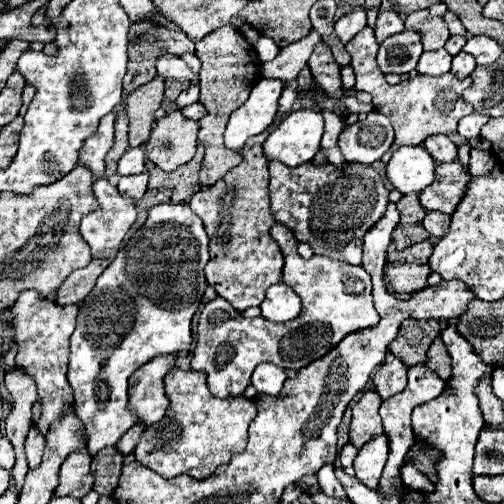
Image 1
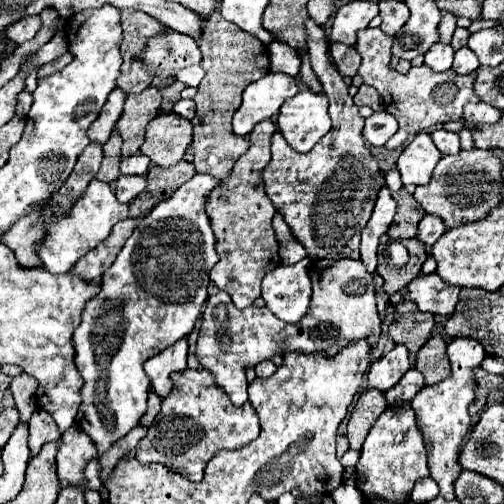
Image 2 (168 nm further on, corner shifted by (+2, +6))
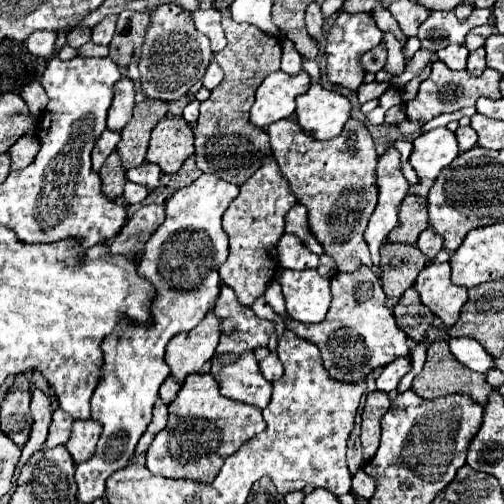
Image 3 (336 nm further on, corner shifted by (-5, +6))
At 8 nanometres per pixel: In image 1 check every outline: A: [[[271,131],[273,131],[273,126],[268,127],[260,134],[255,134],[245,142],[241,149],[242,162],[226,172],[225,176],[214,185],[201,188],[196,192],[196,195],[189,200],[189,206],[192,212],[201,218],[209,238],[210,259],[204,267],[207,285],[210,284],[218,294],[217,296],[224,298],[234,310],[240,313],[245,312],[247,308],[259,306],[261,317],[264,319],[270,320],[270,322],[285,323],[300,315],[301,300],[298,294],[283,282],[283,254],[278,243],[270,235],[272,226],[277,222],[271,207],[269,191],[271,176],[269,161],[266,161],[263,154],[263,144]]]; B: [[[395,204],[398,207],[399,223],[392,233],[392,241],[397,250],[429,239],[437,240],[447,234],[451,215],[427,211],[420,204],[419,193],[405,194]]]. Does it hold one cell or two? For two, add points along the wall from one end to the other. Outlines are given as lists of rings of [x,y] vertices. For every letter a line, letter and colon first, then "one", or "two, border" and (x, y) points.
A: two, border (282, 281), (274, 283), (265, 292), (259, 304), (260, 306)
B: two, border (427, 211), (421, 220), (421, 224), (432, 238)

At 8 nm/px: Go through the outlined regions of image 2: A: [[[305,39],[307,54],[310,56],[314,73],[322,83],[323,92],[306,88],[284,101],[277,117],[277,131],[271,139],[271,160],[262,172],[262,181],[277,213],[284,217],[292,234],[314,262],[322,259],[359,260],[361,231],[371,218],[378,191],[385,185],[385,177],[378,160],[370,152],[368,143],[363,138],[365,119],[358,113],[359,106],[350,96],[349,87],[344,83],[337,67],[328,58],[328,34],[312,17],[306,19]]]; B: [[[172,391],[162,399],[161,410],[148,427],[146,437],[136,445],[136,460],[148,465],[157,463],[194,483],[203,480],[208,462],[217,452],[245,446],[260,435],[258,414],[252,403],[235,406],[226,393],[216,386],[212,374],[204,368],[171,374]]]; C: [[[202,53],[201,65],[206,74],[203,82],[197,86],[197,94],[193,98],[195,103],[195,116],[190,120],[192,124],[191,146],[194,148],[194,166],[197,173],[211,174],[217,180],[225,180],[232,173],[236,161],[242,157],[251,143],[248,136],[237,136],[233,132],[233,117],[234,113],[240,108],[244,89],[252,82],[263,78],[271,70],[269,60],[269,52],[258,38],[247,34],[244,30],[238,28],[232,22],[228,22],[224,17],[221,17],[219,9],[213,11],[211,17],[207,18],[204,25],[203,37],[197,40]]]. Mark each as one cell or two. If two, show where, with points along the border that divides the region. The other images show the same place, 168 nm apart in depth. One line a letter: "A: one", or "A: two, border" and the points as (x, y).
A: two, border (323, 91), (328, 101), (331, 127), (313, 146), (307, 151), (298, 151), (277, 131)
B: one
C: one

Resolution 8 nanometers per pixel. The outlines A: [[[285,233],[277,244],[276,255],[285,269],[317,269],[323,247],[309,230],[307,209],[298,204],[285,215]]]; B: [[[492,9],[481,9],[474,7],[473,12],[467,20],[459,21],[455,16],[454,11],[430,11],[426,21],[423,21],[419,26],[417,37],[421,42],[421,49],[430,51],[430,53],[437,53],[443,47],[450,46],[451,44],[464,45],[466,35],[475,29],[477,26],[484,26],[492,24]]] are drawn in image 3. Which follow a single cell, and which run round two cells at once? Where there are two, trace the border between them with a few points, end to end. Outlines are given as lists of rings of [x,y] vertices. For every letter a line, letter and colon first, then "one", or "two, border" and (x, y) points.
A: two, border (285, 233), (291, 233), (296, 236), (305, 246), (318, 255)
B: one

